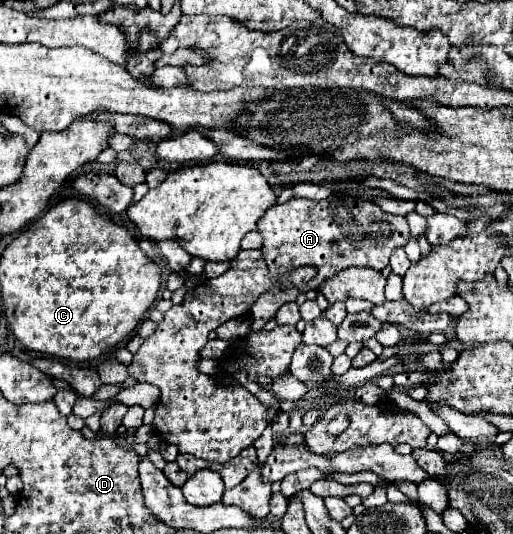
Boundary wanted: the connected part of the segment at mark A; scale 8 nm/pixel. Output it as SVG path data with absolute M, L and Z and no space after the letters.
M334 196L328 200L306 200L306 198L292 198L286 204L276 204L272 206L262 220L258 222L258 232L264 238L264 246L262 246L262 254L266 258L266 264L270 266L270 276L280 280L284 274L294 272L300 266L314 266L316 268L316 276L306 282L306 286L282 286L282 284L274 284L270 290L266 290L262 296L258 296L258 300L252 306L252 332L258 332L264 328L264 324L268 320L274 318L274 314L278 312L278 308L286 302L294 302L298 294L308 292L308 290L316 290L326 278L330 278L332 274L350 268L350 266L368 266L374 268L378 272L382 272L388 266L390 254L394 248L402 248L406 246L406 242L410 240L410 228L404 216L394 216L394 214L386 214L380 206L376 206L376 202L372 200L364 200L364 198L352 198L352 196Z

